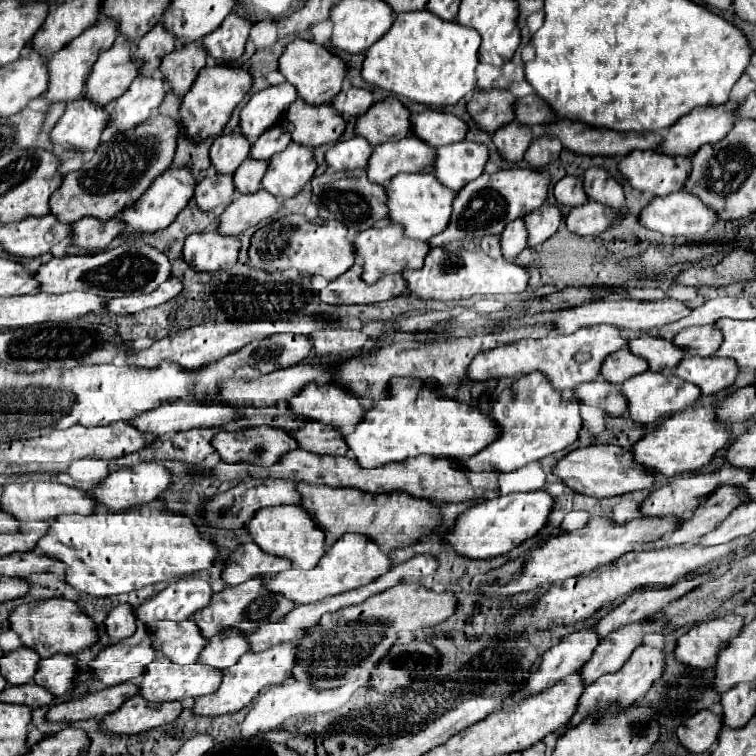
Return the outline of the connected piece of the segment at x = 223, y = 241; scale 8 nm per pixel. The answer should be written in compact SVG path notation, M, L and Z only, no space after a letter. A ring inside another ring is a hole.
M192 233L184 245L184 259L198 271L234 267L240 253L240 239L214 233Z

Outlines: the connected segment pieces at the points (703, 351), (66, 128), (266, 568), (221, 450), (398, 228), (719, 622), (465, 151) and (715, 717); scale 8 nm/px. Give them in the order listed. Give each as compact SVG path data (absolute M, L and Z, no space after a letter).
M714 325L706 327L688 327L686 331L680 331L672 343L686 351L688 355L698 355L698 357L710 357L718 349L718 331L714 331Z
M80 97L66 105L66 113L52 129L52 143L74 151L94 151L100 145L100 135L108 123L110 115L104 107L88 97Z
M254 541L242 543L236 551L232 551L226 559L226 567L222 569L222 581L226 585L238 585L246 579L254 579L258 575L274 575L292 567L288 559L274 559L262 551Z
M268 425L240 431L218 431L210 443L222 461L254 465L272 465L286 451L298 447L286 431Z
M390 223L386 227L372 227L354 239L356 255L364 259L364 273L362 279L366 283L376 283L380 277L390 273L402 273L406 269L420 269L424 263L424 257L430 253L430 245L426 241L408 239L404 235L404 227L400 223Z
M726 615L720 619L708 619L694 625L678 639L676 659L698 669L710 669L716 665L718 653L734 639L744 627L742 615Z
M460 141L446 145L438 149L434 175L440 183L446 183L446 187L460 191L466 183L482 175L488 157L490 151L482 143Z
M702 709L692 715L682 727L678 727L678 739L690 753L704 753L718 741L722 729L722 715Z

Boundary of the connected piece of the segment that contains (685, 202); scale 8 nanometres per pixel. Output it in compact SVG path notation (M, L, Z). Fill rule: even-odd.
M686 191L656 197L640 213L640 223L646 229L674 237L706 235L716 221L718 213L704 205L696 195Z

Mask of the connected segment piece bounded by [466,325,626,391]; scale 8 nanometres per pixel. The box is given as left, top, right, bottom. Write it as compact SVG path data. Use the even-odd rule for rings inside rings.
M594 325L578 329L572 335L548 335L544 339L522 339L512 345L504 345L474 357L466 371L466 379L470 381L488 381L488 379L504 379L504 377L520 377L534 371L540 371L556 389L574 389L584 381L594 381L598 377L598 367L606 355L624 349L626 341L620 335L618 327L610 325Z

